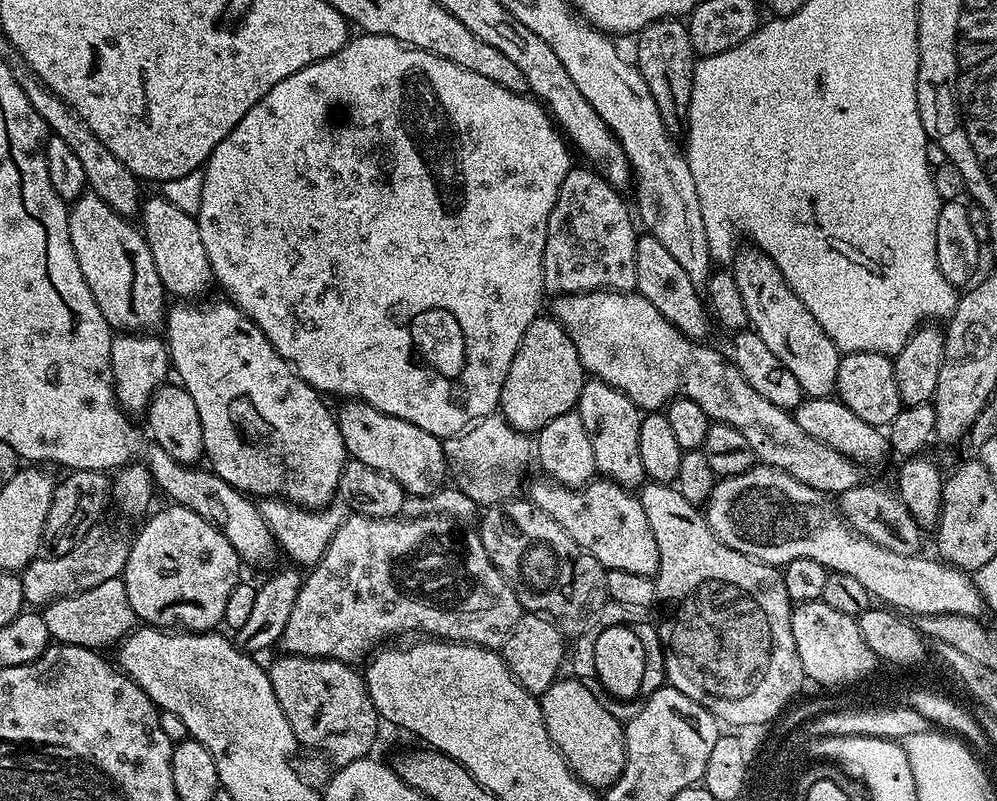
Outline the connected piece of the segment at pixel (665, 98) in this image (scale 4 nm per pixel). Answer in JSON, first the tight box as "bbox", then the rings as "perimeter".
{"bbox":[634,18,698,134],"perimeter":[[[680,18],[659,20],[643,28],[635,40],[634,63],[639,68],[642,78],[646,78],[646,86],[650,86],[650,94],[654,94],[654,102],[658,102],[658,112],[662,114],[662,122],[666,130],[673,134],[683,133],[688,122],[690,90],[698,59],[690,42],[687,23]]]}

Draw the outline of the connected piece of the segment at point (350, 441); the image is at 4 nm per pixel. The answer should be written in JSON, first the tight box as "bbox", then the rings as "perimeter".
{"bbox":[335,400,450,496],"perimeter":[[[361,400],[341,404],[344,405],[340,412],[338,408],[335,417],[344,449],[351,459],[366,462],[366,466],[374,466],[374,470],[382,470],[382,474],[394,478],[409,496],[430,495],[441,489],[445,483],[444,475],[450,472],[450,461],[444,456],[441,437],[426,434],[426,430],[402,418],[382,414],[382,410],[374,410],[374,406],[363,404]]]}

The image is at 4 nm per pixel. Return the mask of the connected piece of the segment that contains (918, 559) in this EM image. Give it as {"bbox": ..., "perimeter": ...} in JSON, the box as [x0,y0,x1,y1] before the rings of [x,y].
{"bbox":[706,463,981,618],"perimeter":[[[757,463],[742,474],[717,479],[706,505],[706,519],[709,530],[723,544],[730,546],[730,550],[738,550],[750,558],[773,566],[789,564],[794,562],[794,558],[814,558],[814,562],[822,562],[822,566],[826,566],[829,572],[850,574],[850,578],[855,578],[862,582],[862,586],[866,586],[869,596],[893,610],[901,610],[906,614],[916,612],[917,617],[958,614],[976,618],[981,615],[980,592],[969,573],[961,572],[959,568],[954,568],[939,558],[927,560],[924,554],[894,554],[894,550],[886,550],[870,542],[866,537],[859,536],[840,515],[840,509],[829,493],[814,490],[814,486],[806,486],[806,482],[798,482],[798,478],[768,464]]]}

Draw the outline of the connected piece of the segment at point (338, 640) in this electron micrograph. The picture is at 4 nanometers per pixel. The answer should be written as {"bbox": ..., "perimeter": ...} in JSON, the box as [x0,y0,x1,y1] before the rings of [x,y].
{"bbox":[279,515,522,662],"perimeter":[[[345,515],[322,558],[311,565],[309,572],[312,573],[303,577],[279,647],[289,656],[321,656],[327,660],[357,662],[363,661],[381,642],[391,641],[388,640],[391,636],[424,632],[420,634],[450,640],[453,644],[503,649],[522,609],[506,578],[502,578],[494,562],[490,562],[479,531],[467,527],[470,527],[467,523],[447,515],[395,520]]]}

